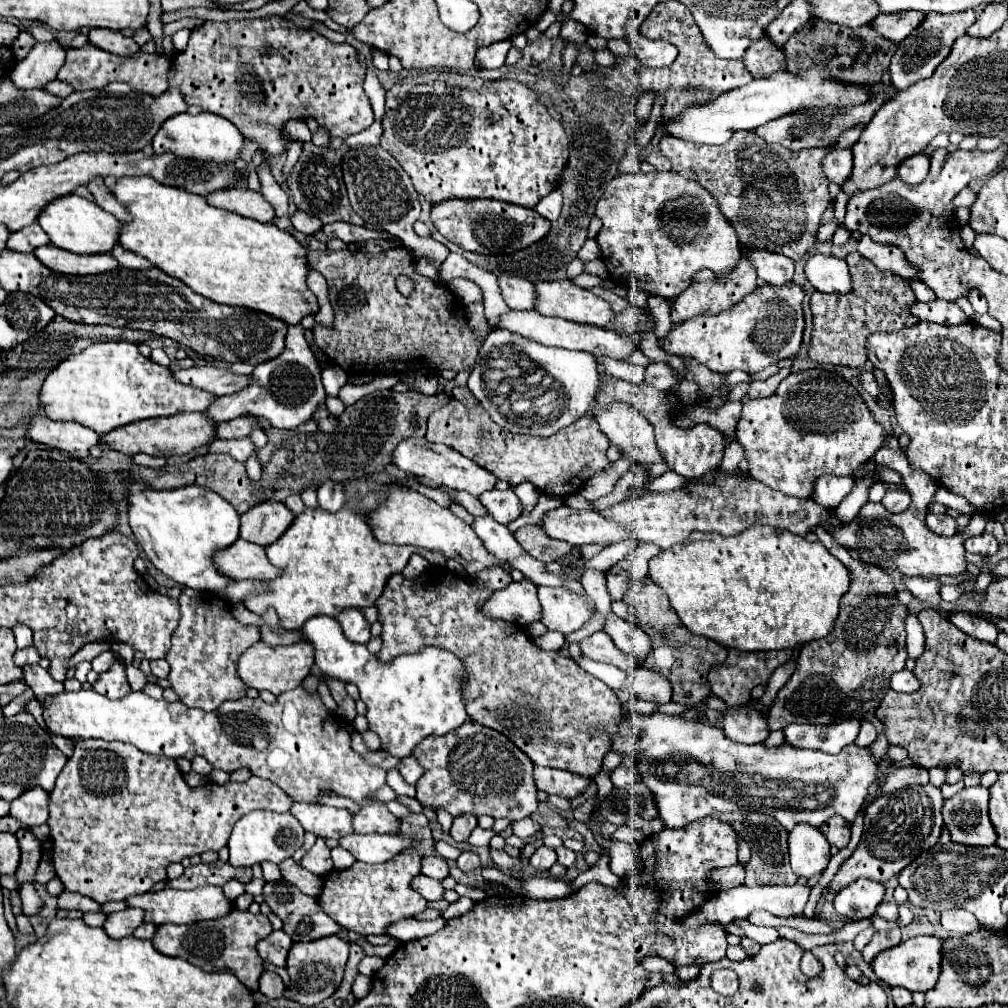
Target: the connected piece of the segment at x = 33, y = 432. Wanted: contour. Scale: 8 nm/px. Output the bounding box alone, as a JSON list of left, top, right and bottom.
[28,416,100,458]

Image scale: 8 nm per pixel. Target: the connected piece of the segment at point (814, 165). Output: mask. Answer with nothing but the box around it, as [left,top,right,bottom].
[660,130,830,260]

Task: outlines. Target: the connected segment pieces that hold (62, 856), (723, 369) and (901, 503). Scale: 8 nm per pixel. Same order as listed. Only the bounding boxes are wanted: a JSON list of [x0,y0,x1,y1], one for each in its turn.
[[48,738,294,904],[662,282,804,374],[882,490,910,514]]

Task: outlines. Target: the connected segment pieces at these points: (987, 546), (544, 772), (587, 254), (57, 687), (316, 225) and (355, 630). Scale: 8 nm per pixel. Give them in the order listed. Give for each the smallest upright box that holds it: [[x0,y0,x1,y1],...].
[[964,534,998,554],[534,766,590,798],[578,238,600,262],[24,664,64,704],[292,210,322,236],[336,608,372,644]]

